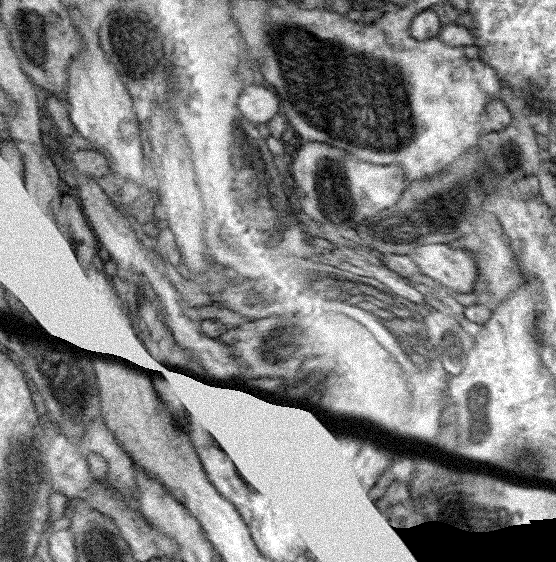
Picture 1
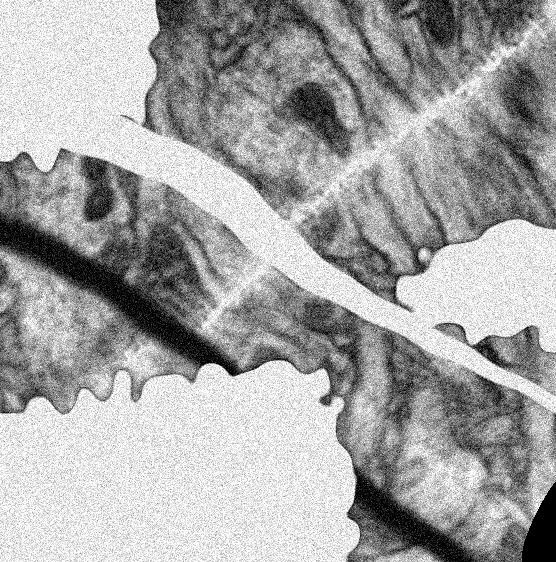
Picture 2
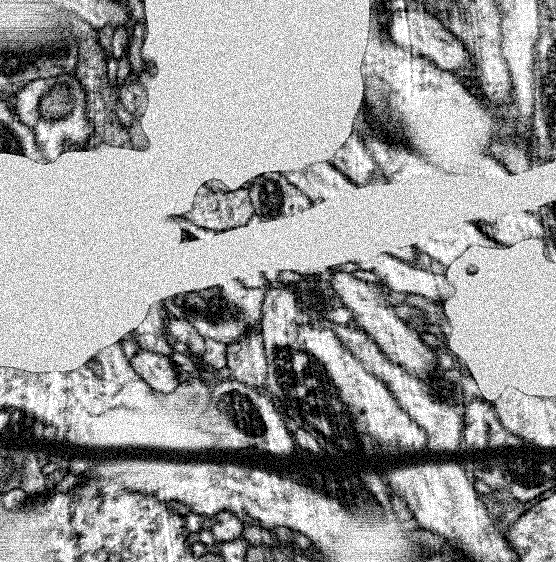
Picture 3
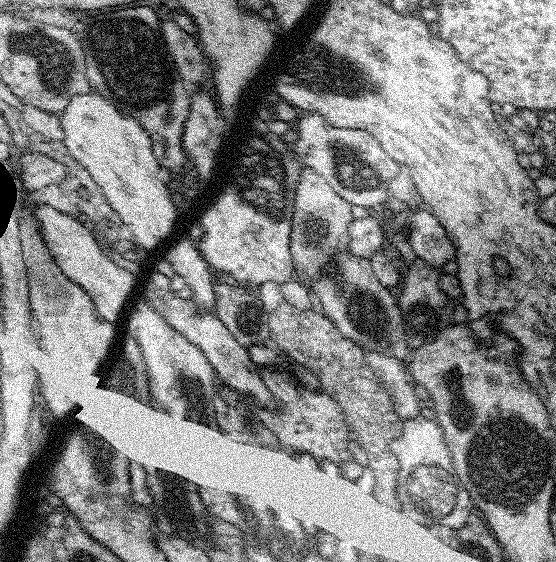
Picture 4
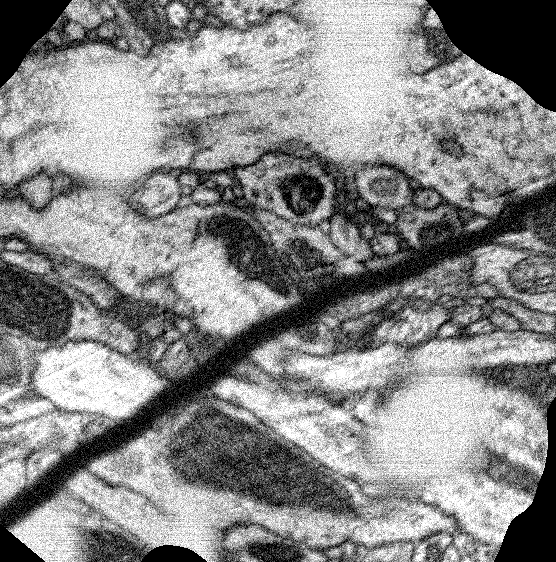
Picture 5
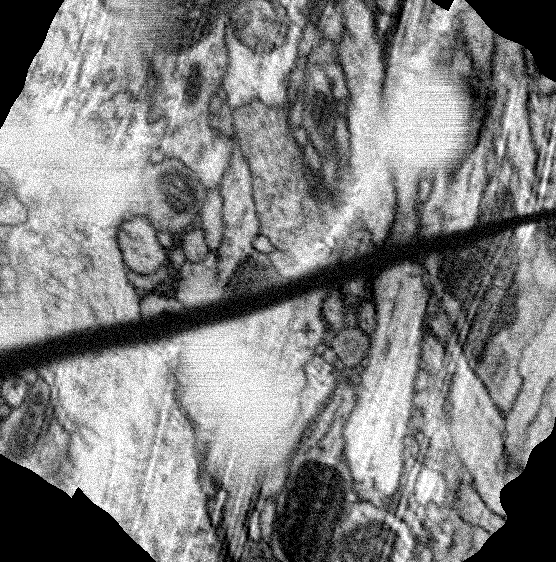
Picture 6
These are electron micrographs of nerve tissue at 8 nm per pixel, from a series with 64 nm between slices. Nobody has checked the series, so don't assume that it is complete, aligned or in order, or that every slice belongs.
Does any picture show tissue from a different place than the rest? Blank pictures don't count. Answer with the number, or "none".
none

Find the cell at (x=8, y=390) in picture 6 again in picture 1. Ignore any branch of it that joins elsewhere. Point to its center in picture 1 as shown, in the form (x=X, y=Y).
(x=426, y=25)

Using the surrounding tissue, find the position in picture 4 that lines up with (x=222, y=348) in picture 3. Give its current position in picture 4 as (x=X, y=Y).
(x=346, y=238)

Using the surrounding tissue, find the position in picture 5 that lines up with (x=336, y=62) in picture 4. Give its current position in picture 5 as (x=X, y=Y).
(x=194, y=113)

